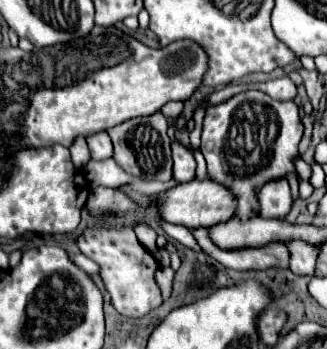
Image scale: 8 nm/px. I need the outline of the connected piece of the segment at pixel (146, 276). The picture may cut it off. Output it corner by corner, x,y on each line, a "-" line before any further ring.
132,226
124,228
88,228
78,238
76,244
82,254
86,254
90,260
94,260
100,266
100,278
112,298
112,306
128,318
142,318
154,308
162,304
160,288
154,280
156,270
160,268
158,260
138,242

